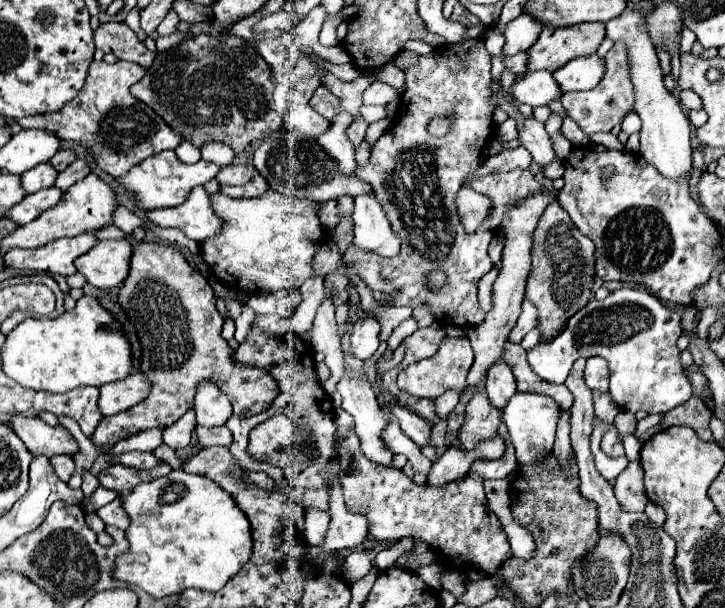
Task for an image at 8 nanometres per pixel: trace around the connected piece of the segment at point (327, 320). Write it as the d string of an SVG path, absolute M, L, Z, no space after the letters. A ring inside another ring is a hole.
M324 286L326 298L318 308L314 326L310 330L312 338L310 344L314 350L322 350L326 354L326 364L332 370L332 378L328 386L336 386L336 382L344 376L344 356L340 348L340 336L338 336L338 326L334 322L334 304L332 304L332 286Z

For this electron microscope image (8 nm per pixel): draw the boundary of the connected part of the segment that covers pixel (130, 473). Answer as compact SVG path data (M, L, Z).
M162 462L162 464L158 464L158 466L150 468L150 470L146 470L148 474L144 474L144 470L128 468L124 464L114 464L114 466L110 466L110 468L106 468L106 470L102 470L98 474L98 482L104 488L116 490L118 494L128 494L140 482L150 482L152 479L166 476L166 470L172 470L166 462Z

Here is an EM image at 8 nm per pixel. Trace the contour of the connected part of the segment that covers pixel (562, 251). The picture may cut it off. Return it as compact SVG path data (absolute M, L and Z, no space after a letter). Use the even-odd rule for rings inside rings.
M552 202L544 210L538 228L534 232L532 270L526 286L526 298L538 310L536 328L542 334L542 342L550 342L554 336L558 336L558 332L568 322L568 318L588 304L592 296L594 276L596 276L594 260L596 258L594 258L592 240L580 234L580 230L570 220L568 212L562 210L558 202Z

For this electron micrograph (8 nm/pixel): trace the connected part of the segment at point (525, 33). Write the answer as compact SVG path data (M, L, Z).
M520 14L518 18L510 20L504 28L504 36L506 36L504 54L514 56L518 52L526 52L538 40L540 30L542 30L542 24L528 14Z

